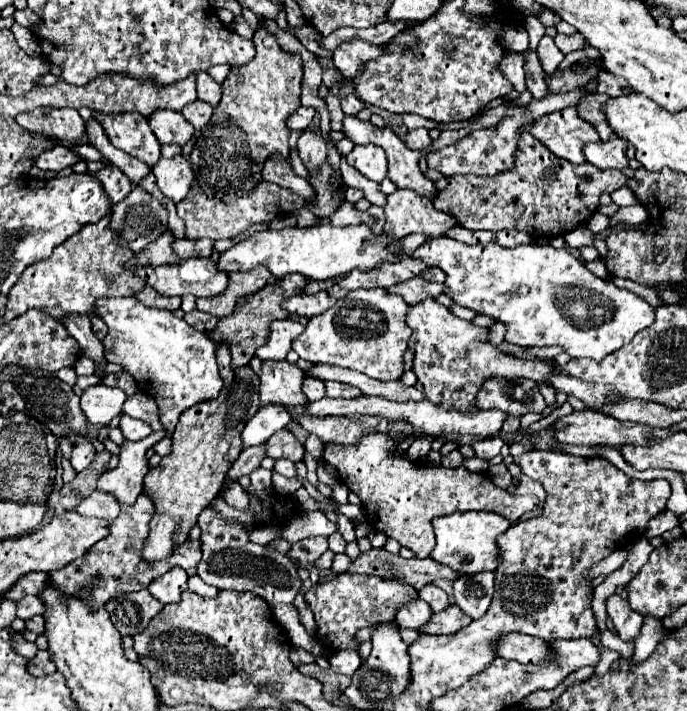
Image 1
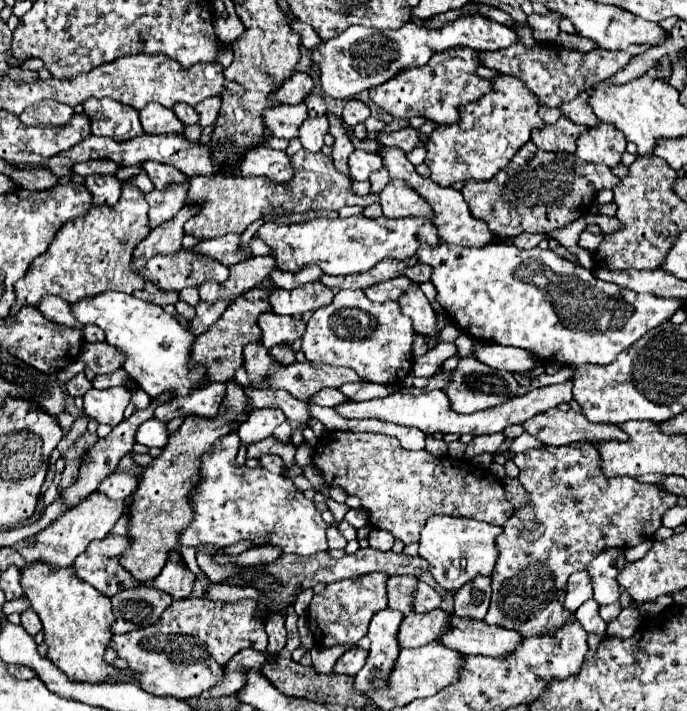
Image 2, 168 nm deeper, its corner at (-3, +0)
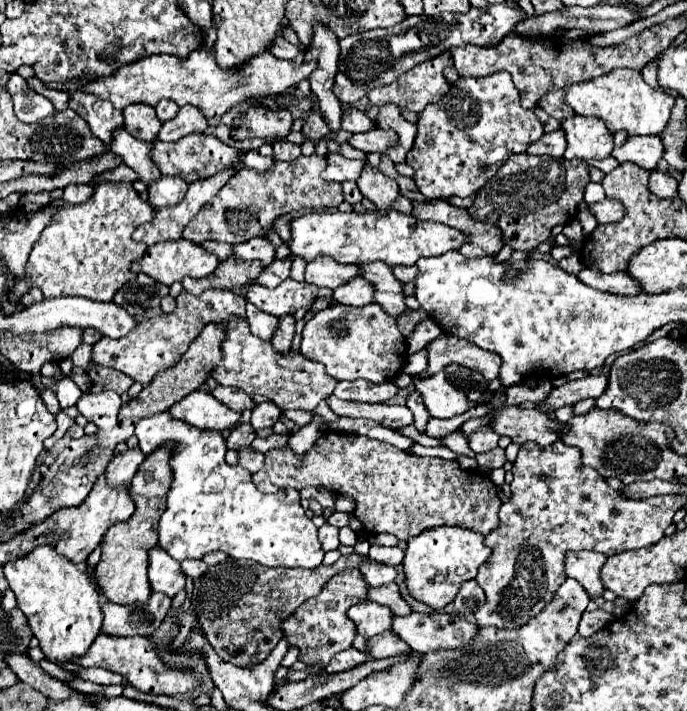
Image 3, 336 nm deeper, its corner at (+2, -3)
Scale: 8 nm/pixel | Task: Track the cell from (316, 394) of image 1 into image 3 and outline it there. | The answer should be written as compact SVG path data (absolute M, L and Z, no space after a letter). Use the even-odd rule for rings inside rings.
M336 396L326 398L330 408L338 416L348 418L368 418L374 422L384 424L386 428L398 430L404 426L414 424L414 416L406 406L390 406L390 404L356 404L356 402L342 402Z

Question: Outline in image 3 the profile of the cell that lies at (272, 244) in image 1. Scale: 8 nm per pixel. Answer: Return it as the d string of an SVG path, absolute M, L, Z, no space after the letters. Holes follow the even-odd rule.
M314 212L292 222L292 240L288 242L292 256L302 256L306 262L316 256L330 256L340 264L384 260L390 266L412 266L420 256L438 256L448 250L458 250L468 242L462 230L454 230L438 222L422 222L414 216L388 212Z

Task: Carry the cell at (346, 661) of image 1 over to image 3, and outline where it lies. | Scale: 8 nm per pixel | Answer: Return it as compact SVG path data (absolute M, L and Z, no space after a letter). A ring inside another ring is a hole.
M348 648L348 650L338 652L338 654L330 660L330 664L326 666L326 672L328 672L328 674L346 672L346 670L350 670L350 668L354 668L354 666L366 662L366 660L368 660L368 654L366 654L366 652L360 652L360 650L356 650L356 648Z

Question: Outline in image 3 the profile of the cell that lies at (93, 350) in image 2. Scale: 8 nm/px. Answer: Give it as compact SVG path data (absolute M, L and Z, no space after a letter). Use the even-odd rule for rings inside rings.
M210 288L204 290L200 296L194 296L190 292L180 292L176 298L176 310L170 314L160 314L154 318L142 318L136 328L132 328L122 338L106 338L102 336L94 348L92 348L92 364L108 366L118 372L124 372L132 376L142 386L148 386L152 378L174 366L184 350L196 340L196 336L202 332L202 328L210 322L218 324L226 338L224 338L224 358L222 362L210 372L210 376L220 386L232 386L240 388L250 396L262 394L276 402L282 410L314 410L320 400L328 398L334 392L336 380L330 380L326 376L320 362L304 358L300 352L286 352L280 354L274 350L272 342L264 342L262 338L254 336L248 328L246 316L244 316L246 300L232 292L232 290L220 290Z

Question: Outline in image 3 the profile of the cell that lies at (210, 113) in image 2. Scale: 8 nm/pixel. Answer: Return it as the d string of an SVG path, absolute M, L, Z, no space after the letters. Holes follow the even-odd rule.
M182 106L178 110L178 114L170 120L166 120L156 136L156 140L162 140L162 142L176 142L188 134L194 134L194 132L204 132L208 128L208 122L206 118L202 116L202 110L196 108L196 106Z

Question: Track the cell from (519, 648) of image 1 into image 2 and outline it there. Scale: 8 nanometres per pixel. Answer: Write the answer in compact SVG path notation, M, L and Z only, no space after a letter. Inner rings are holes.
M453 615L453 629L439 639L443 645L465 655L507 657L519 649L523 637L513 629L499 625L485 625L483 621L471 621Z

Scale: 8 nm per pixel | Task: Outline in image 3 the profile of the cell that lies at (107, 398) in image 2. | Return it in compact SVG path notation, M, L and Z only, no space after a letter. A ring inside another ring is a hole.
M106 390L100 394L84 394L76 406L88 422L94 422L98 428L112 428L116 424L122 400L116 392Z

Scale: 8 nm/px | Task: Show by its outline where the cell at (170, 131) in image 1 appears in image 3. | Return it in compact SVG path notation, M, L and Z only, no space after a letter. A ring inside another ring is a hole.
M130 104L124 114L124 126L130 134L138 140L154 140L158 134L158 128L162 122L156 118L156 112L152 106L146 104Z

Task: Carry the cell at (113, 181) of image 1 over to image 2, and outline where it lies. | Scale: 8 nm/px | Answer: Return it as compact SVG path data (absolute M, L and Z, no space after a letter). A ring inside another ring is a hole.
M89 175L85 183L95 193L95 205L115 205L123 193L123 181L115 175Z

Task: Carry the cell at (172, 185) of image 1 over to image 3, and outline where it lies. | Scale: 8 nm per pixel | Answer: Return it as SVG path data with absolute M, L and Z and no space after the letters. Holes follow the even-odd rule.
M118 128L112 136L112 142L110 142L110 150L114 154L122 156L122 160L134 172L138 172L138 176L144 184L150 184L150 180L156 180L160 176L160 170L154 164L148 148L152 148L152 142L132 138L124 128Z

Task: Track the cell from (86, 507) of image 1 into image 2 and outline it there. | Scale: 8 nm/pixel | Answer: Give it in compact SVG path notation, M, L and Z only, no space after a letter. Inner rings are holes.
M111 473L107 479L101 481L97 491L113 501L125 501L135 487L137 487L137 479L133 473Z

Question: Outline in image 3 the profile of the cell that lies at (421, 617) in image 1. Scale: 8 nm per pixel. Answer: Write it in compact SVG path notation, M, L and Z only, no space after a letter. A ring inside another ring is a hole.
M362 562L358 566L358 570L362 572L364 580L368 586L382 586L382 584L390 584L394 582L396 578L396 570L392 566L386 566L386 564L376 564L376 562Z

